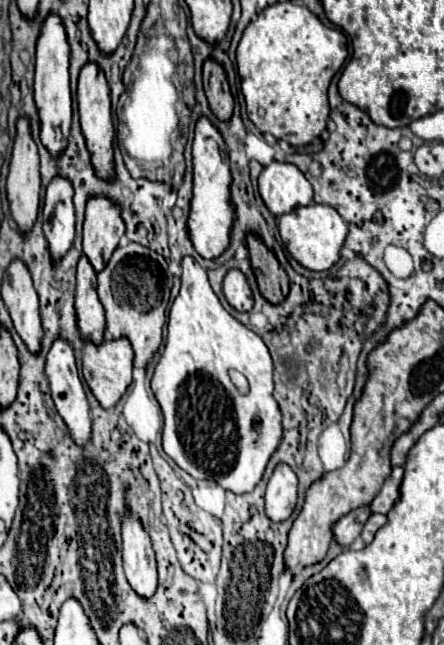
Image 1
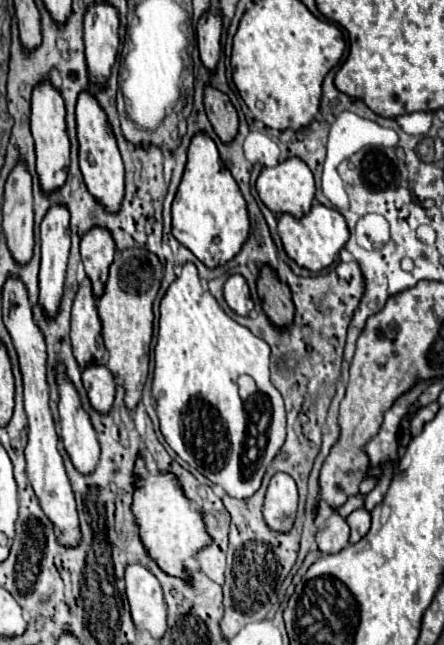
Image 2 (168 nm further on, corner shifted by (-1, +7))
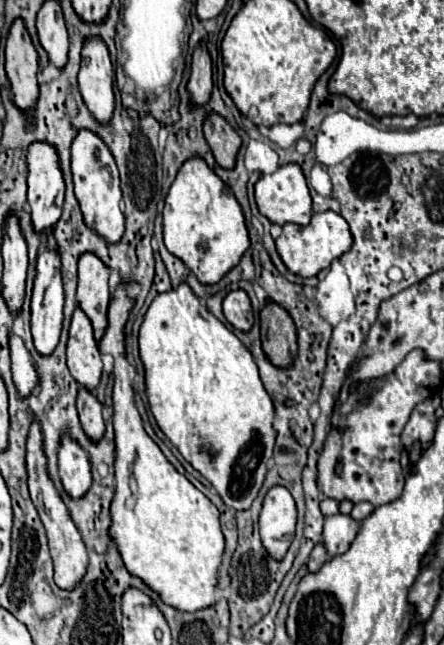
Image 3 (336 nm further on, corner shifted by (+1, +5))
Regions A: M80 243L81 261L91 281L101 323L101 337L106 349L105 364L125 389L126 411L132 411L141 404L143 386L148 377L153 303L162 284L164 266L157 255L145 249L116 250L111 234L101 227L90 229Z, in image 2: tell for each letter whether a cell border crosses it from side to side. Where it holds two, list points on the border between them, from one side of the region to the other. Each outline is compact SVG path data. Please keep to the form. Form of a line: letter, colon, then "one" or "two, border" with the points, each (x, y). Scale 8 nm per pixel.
A: two, border (116, 250), (113, 260), (108, 267), (104, 290), (102, 295), (96, 300)

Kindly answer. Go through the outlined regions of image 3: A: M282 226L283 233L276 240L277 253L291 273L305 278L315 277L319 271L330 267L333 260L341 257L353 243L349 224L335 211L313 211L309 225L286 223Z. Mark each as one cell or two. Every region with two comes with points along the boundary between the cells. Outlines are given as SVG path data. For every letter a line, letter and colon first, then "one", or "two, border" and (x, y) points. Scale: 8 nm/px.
A: one

